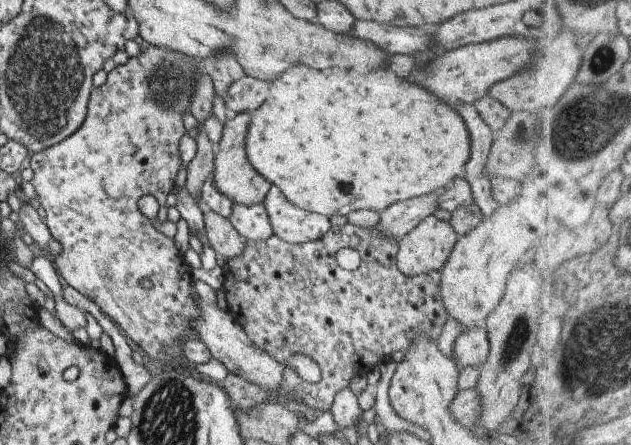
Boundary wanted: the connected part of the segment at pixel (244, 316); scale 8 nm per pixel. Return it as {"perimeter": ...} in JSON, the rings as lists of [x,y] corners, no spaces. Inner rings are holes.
{"perimeter":[[[346,223],[330,226],[323,236],[303,244],[286,243],[274,234],[262,241],[247,241],[236,257],[226,259],[223,267],[224,281],[220,288],[225,294],[227,311],[242,326],[245,334],[259,348],[284,365],[288,357],[300,353],[310,357],[320,371],[320,379],[316,383],[307,383],[298,377],[292,367],[286,365],[280,377],[282,383],[274,391],[248,383],[246,379],[228,371],[220,385],[232,405],[240,411],[250,411],[256,405],[264,407],[266,403],[275,403],[274,400],[280,405],[279,397],[282,396],[295,401],[293,409],[301,404],[313,412],[324,412],[330,408],[334,395],[340,389],[347,388],[354,375],[366,376],[375,366],[389,359],[394,351],[404,353],[411,341],[415,340],[416,334],[438,339],[440,327],[447,319],[447,311],[439,292],[441,275],[436,270],[412,277],[402,275],[395,262],[396,252],[397,241],[386,238],[375,227],[364,229]],[[344,247],[354,249],[359,255],[359,266],[352,271],[342,271],[334,260],[334,253]]]}

